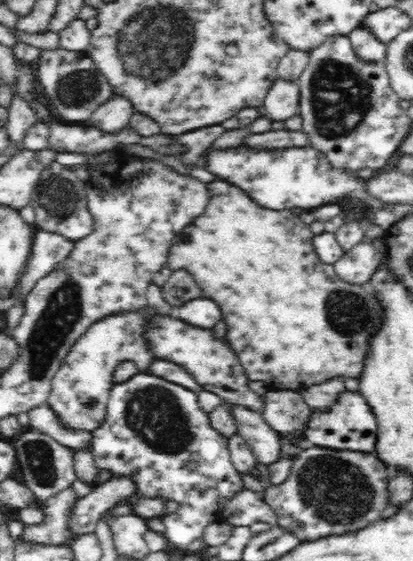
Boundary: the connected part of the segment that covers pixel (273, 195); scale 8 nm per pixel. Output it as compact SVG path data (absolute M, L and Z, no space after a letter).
M309 144L268 151L248 151L247 147L237 146L222 153L212 153L207 165L212 173L228 178L230 183L242 188L268 209L300 207L311 211L323 204L333 203L338 197L356 197L371 207L382 205L382 201L371 199L361 191L363 180L355 173L329 167L325 157Z

